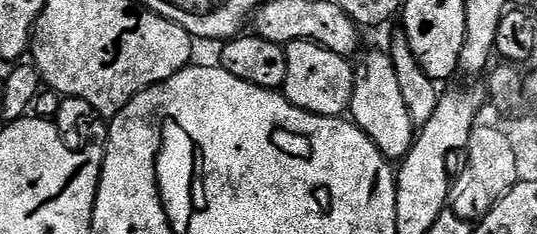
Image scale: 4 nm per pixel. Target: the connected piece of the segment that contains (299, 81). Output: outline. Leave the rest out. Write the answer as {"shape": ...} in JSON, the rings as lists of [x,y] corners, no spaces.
{"shape":[[[317,42],[287,43],[286,80],[282,93],[298,108],[331,118],[341,117],[351,107],[355,83],[354,66],[349,59],[330,52]]]}

